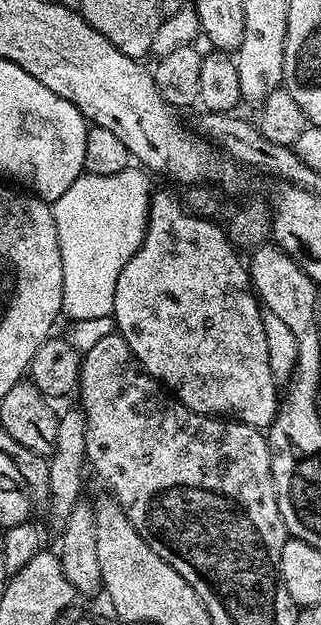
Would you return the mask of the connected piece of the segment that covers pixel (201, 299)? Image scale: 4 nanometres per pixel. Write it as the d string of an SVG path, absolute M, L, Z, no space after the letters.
M155 192L150 198L150 214L146 220L146 234L132 259L124 263L124 271L120 271L120 279L116 279L116 295L114 296L113 318L118 336L128 343L132 355L138 360L141 372L154 378L159 385L165 387L177 397L184 407L197 413L211 417L221 417L231 421L239 421L253 429L269 430L270 424L278 413L280 404L280 385L274 380L272 367L268 367L268 339L264 339L263 306L260 304L250 283L250 275L245 264L238 262L236 252L226 230L221 224L205 217L198 217L186 208L181 200L178 201L170 193Z

